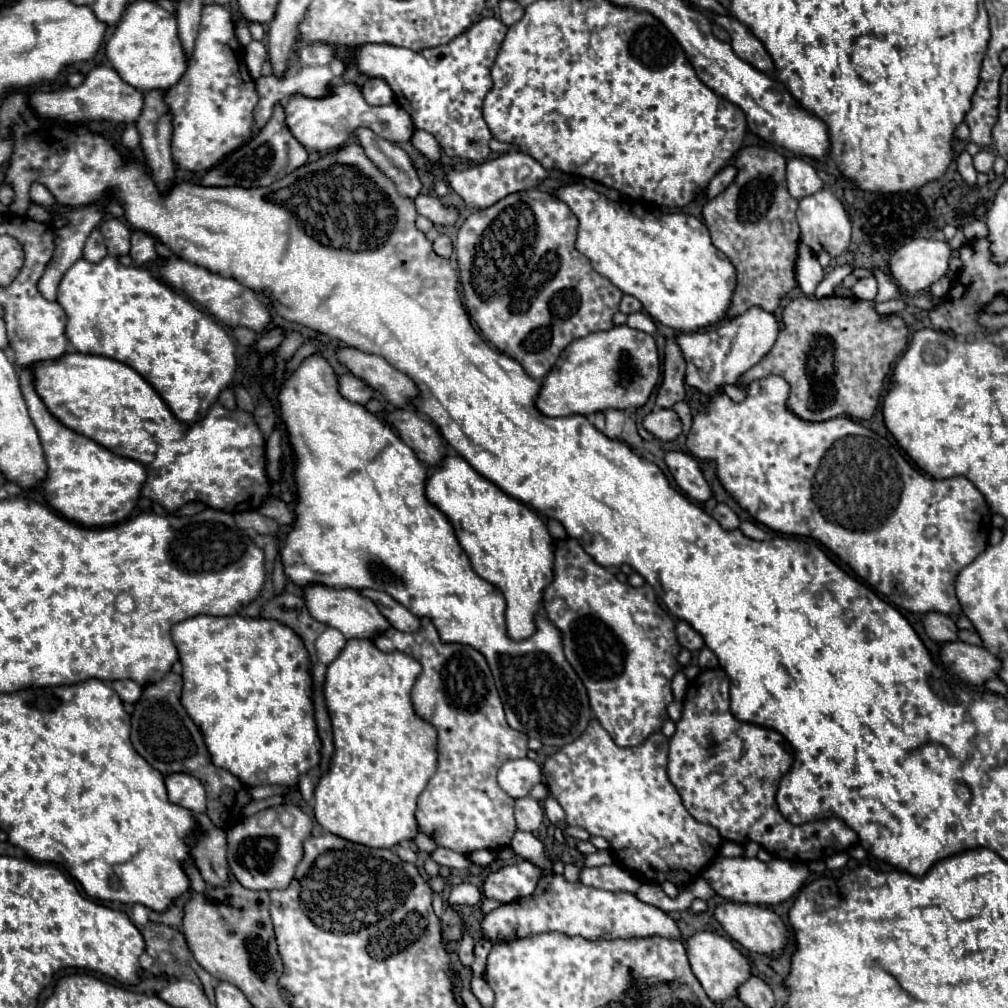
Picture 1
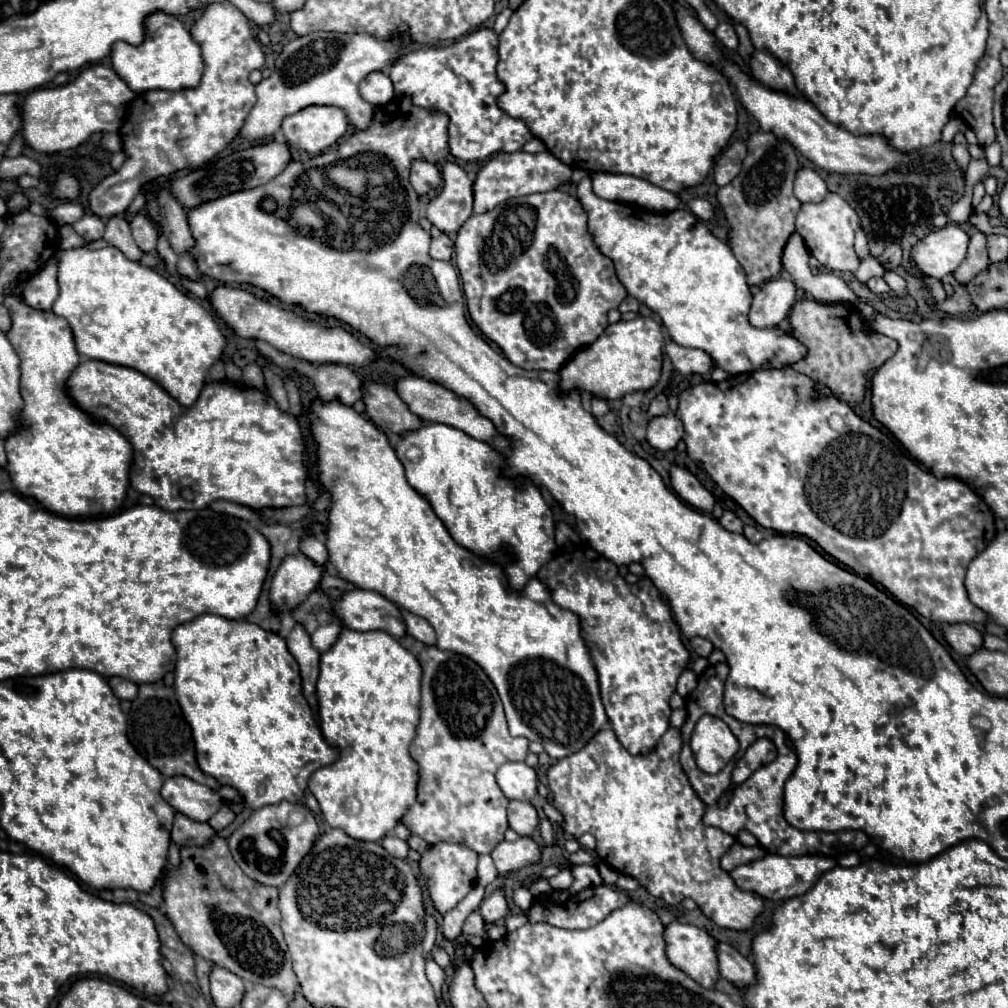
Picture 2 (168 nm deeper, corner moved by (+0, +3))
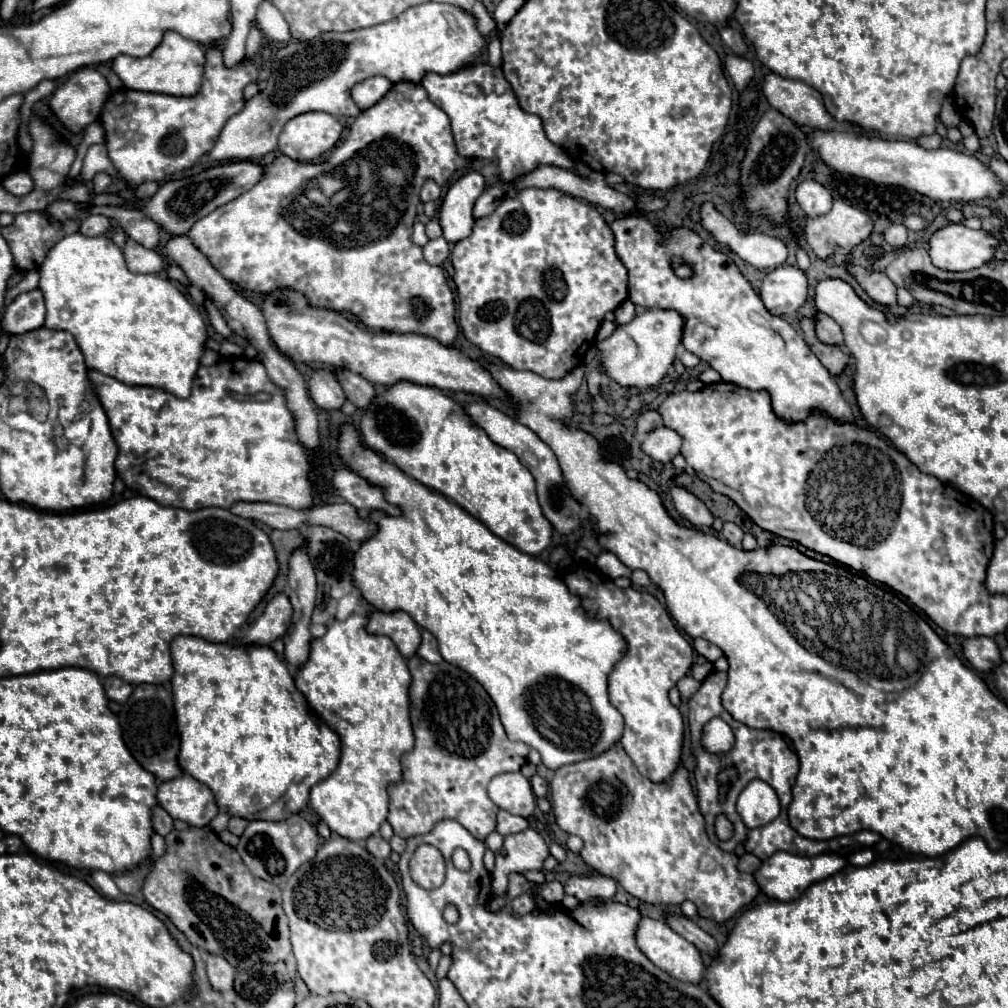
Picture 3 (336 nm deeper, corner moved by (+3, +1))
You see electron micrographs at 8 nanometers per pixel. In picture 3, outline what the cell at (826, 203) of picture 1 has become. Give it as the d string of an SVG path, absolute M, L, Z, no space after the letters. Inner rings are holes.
M834 201L832 209L826 213L826 215L820 215L820 217L806 217L806 223L804 223L804 239L808 243L808 247L814 251L814 255L826 263L832 263L836 267L844 267L848 261L850 261L850 253L852 249L862 243L864 239L868 239L872 233L872 221L870 217L844 203L844 201Z

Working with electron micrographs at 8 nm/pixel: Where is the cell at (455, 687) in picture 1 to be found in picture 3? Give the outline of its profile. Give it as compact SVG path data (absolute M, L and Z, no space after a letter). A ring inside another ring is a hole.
M418 655L408 659L408 667L412 673L412 687L410 687L410 713L412 713L412 727L416 745L412 751L402 755L402 783L390 785L390 813L388 823L392 825L394 833L400 837L416 837L430 833L436 823L444 819L458 821L472 837L484 841L488 833L496 829L496 813L498 805L488 797L488 783L494 775L506 771L520 771L520 767L528 759L528 745L510 741L506 731L500 723L496 705L492 703L486 689L466 671L460 667L446 663L432 665Z

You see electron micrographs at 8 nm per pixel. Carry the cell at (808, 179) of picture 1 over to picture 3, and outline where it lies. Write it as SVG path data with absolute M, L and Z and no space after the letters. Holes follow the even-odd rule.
M802 181L796 187L796 201L802 207L802 211L810 217L824 215L832 207L832 195L826 187L822 187L816 181Z

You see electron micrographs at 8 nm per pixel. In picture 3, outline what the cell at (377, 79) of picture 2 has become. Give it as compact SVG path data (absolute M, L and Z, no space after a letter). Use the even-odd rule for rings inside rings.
M370 77L352 87L352 99L364 111L376 105L376 101L380 101L380 97L384 97L390 87L392 81L388 81L386 77Z

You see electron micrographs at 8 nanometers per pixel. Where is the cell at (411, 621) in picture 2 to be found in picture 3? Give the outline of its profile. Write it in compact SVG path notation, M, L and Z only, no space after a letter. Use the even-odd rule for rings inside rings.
M422 629L422 641L418 645L418 655L422 659L430 661L430 663L440 663L442 661L440 653L438 653L438 647L436 647L436 637L426 629Z

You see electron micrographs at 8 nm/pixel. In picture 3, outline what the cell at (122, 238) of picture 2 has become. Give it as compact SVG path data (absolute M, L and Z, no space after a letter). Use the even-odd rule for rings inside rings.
M126 239L126 245L122 249L126 265L132 273L158 273L164 269L164 261L156 251L144 249L140 243Z

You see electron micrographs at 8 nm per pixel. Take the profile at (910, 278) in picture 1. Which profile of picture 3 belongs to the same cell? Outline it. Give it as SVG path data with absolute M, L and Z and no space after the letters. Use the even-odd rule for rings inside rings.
M950 223L932 233L928 255L938 269L970 271L992 259L996 243L998 241L982 229L974 231L962 223Z

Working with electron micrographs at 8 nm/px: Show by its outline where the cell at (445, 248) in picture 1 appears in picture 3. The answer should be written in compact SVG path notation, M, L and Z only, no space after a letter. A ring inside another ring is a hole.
M438 237L434 241L428 241L424 247L424 259L430 263L430 265L442 265L446 261L446 257L450 255L450 245L444 237Z

